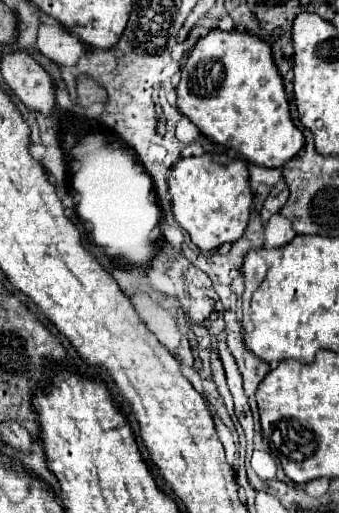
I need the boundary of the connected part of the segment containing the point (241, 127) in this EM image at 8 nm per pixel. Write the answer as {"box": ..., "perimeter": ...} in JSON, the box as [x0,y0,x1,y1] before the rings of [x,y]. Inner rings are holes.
{"box":[177,29,303,167],"perimeter":[[[211,29],[205,37],[197,41],[193,51],[189,53],[181,69],[177,95],[179,95],[177,109],[187,119],[191,119],[203,135],[211,137],[219,145],[235,149],[255,165],[283,167],[303,147],[303,133],[293,125],[289,103],[283,89],[283,79],[271,55],[271,45],[259,39],[257,35],[251,35],[247,31],[237,31],[237,29],[231,29],[231,31]]]}

